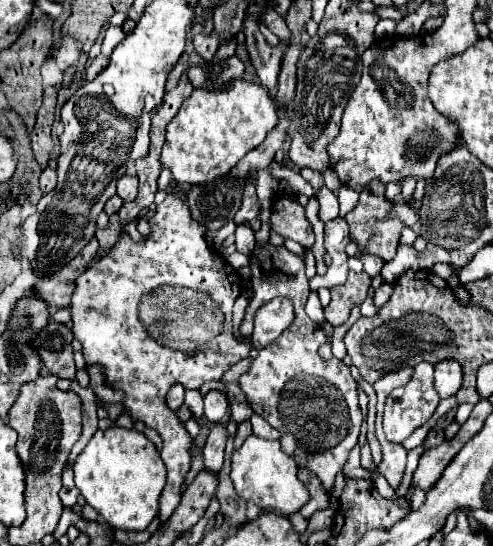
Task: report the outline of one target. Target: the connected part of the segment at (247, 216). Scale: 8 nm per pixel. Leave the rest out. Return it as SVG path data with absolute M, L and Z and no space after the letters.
M248 182L246 188L244 188L242 206L240 206L240 210L236 212L234 222L236 222L236 224L248 224L248 226L252 226L254 232L262 226L262 222L260 222L260 202L258 202L256 188L254 188L252 182Z

